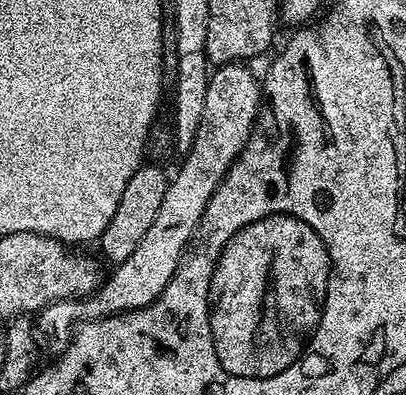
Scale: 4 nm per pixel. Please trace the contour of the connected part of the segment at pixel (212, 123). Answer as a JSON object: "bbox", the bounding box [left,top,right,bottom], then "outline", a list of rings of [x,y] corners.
{"bbox":[36,62,262,354],"outline":[[[241,62],[220,65],[210,75],[198,133],[189,152],[181,160],[181,169],[171,176],[163,194],[163,206],[159,206],[159,214],[155,214],[155,222],[151,222],[139,246],[131,250],[122,264],[112,269],[110,276],[108,273],[104,277],[101,287],[93,295],[57,300],[36,313],[36,327],[45,331],[53,354],[60,354],[69,347],[75,329],[86,320],[100,320],[121,312],[133,312],[136,308],[146,308],[152,300],[159,298],[159,294],[163,294],[203,218],[203,210],[207,210],[207,202],[211,202],[211,194],[215,194],[227,170],[237,161],[237,155],[249,141],[257,122],[262,91],[258,77],[256,80],[249,66]]]}

